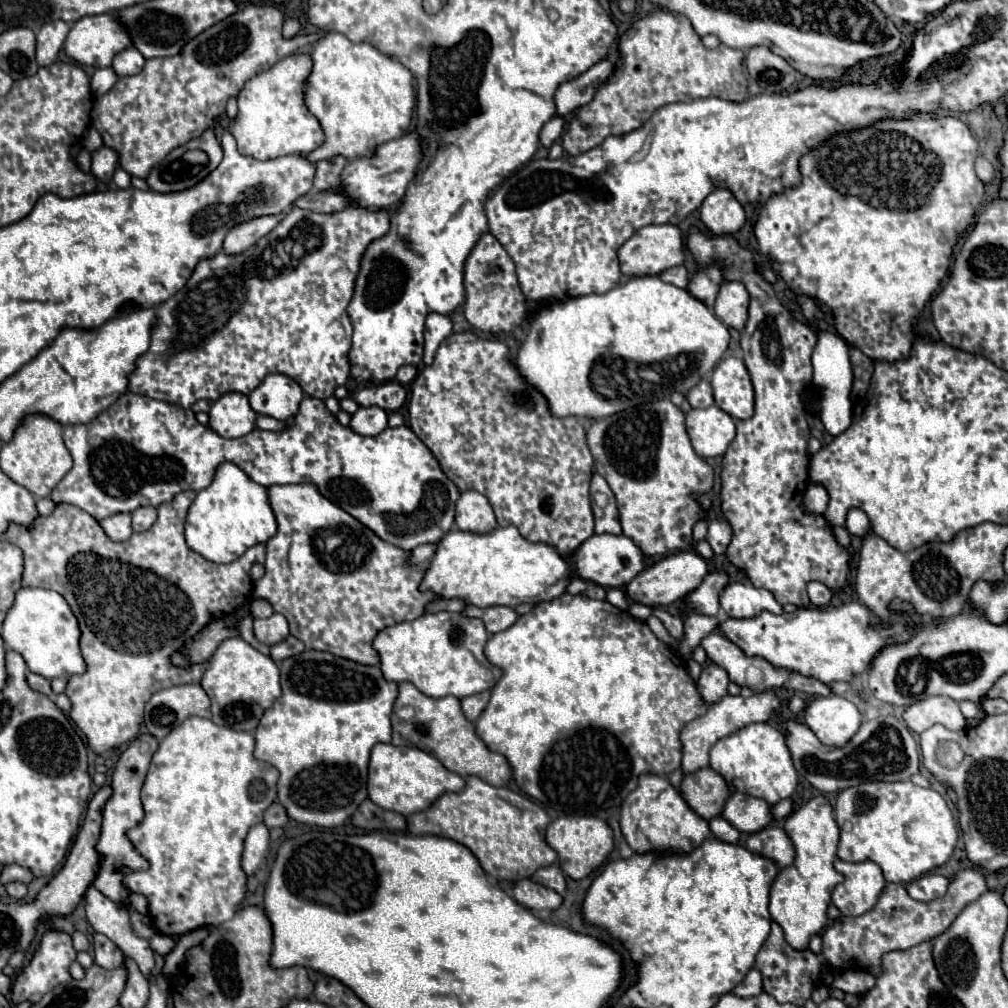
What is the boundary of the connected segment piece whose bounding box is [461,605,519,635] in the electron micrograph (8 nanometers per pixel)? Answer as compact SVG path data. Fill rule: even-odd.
M499 605L485 607L485 609L465 607L461 613L467 617L473 617L473 619L481 619L487 633L491 633L491 635L509 629L519 619L519 613L513 607L499 607Z

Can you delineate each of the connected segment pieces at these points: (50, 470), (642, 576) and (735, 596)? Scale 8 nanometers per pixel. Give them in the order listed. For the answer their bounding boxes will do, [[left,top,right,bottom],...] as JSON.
[[1,415,73,497],[625,551,707,607],[721,583,783,619]]

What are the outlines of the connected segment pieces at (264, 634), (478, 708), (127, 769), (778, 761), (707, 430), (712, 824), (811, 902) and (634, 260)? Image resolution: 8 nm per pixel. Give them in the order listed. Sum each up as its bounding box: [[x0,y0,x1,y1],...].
[[253,613,289,647],[461,691,489,721],[93,733,157,903],[709,723,797,805],[685,405,735,459],[709,817,739,843],[769,795,843,949],[617,225,685,277]]

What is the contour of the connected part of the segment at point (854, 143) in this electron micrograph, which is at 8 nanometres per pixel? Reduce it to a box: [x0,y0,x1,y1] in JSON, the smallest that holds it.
[754,117,983,361]

